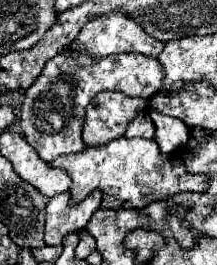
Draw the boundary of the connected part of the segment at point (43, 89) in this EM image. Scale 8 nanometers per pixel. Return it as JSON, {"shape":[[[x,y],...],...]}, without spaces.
{"shape":[[[65,49],[45,65],[35,83],[25,91],[23,109],[19,113],[23,135],[45,163],[51,163],[65,153],[79,153],[85,149],[81,139],[85,107],[97,93],[121,91],[129,97],[151,97],[161,89],[161,81],[163,65],[153,57],[123,53],[91,59],[85,53],[69,53]]]}

